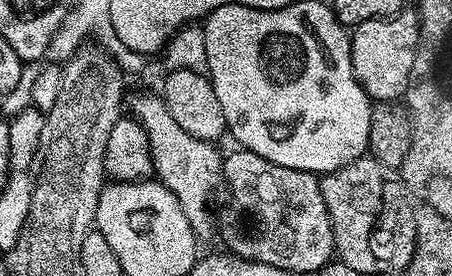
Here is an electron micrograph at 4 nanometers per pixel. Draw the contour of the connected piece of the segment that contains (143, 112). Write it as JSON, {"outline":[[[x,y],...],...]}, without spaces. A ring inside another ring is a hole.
{"outline":[[[139,92],[130,97],[129,112],[145,130],[151,147],[151,162],[154,175],[159,183],[164,184],[185,210],[189,222],[193,226],[196,237],[204,238],[213,232],[213,212],[211,216],[211,195],[220,191],[223,184],[223,156],[210,140],[193,138],[186,130],[181,130],[177,122],[173,122],[173,114],[169,114],[167,103],[162,95],[150,96],[147,92]]]}

